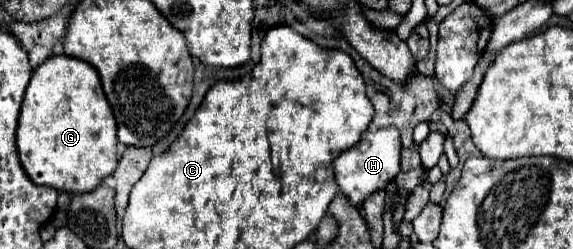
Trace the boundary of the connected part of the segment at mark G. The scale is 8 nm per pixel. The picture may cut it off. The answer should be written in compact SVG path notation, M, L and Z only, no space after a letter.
M53 55L33 71L18 118L17 153L31 181L67 193L93 191L115 171L117 122L89 63Z

